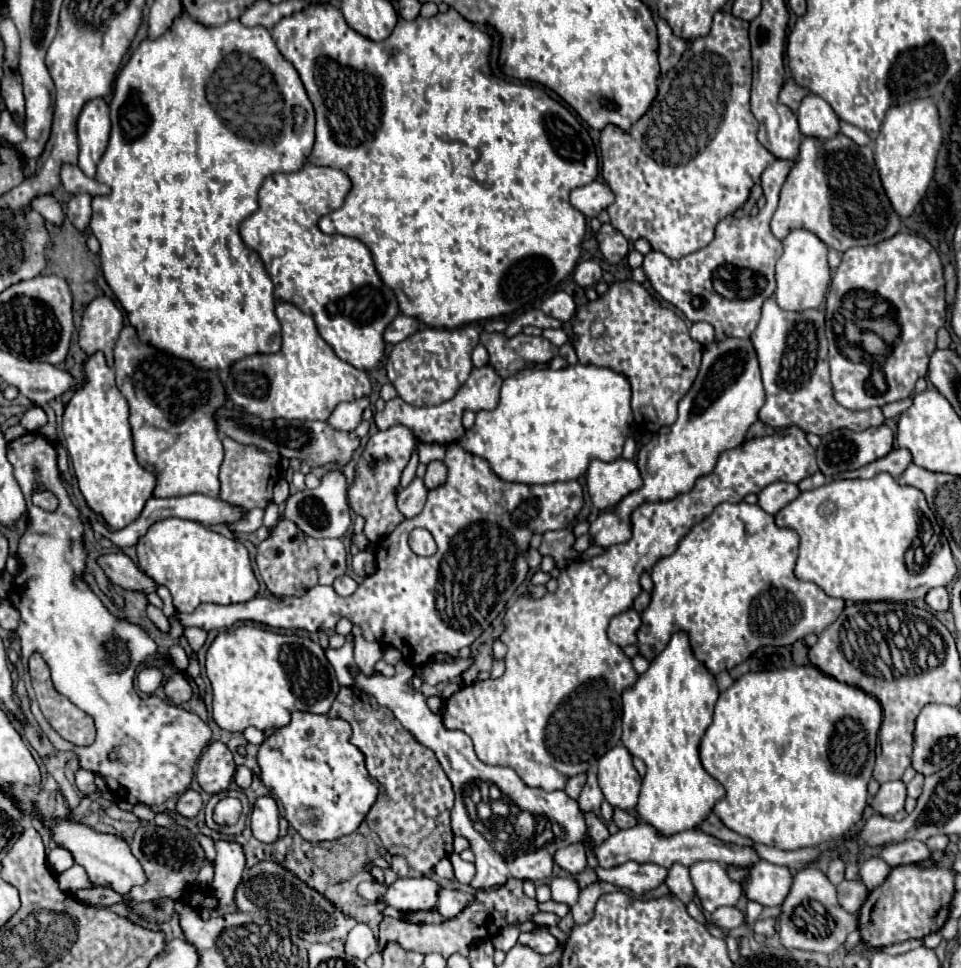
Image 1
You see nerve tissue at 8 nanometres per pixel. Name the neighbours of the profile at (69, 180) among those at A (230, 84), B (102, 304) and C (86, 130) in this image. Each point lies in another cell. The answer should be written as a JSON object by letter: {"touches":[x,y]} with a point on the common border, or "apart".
{"A":{"touches":[105,184]},"B":"apart","C":{"touches":[84,172]}}

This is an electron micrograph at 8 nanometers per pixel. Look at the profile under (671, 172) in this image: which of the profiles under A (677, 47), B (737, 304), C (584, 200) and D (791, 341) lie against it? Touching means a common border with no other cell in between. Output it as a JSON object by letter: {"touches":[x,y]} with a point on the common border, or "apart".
{"A":{"touches":[677,61]},"B":{"touches":[698,248]},"C":{"touches":[610,189]},"D":"apart"}

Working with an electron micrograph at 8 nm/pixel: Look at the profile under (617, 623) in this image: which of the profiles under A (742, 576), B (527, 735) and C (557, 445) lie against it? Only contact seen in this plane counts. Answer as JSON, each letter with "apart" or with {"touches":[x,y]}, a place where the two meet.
{"A":{"touches":[639,629]},"B":{"touches":[608,626]},"C":"apart"}

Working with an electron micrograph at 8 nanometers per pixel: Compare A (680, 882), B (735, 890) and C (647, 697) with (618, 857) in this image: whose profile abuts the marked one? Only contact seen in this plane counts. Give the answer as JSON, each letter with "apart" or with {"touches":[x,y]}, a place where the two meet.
{"A":{"touches":[680,864]},"B":{"touches":[708,860]},"C":{"touches":[660,832]}}

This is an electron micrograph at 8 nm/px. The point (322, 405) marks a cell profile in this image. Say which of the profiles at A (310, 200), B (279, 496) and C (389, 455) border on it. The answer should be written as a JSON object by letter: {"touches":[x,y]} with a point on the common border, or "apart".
{"A":{"touches":[321,336]},"B":"apart","C":"apart"}

